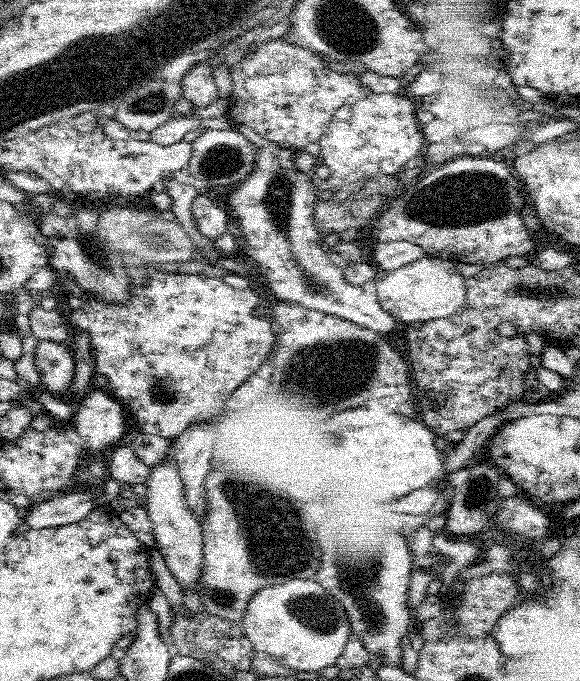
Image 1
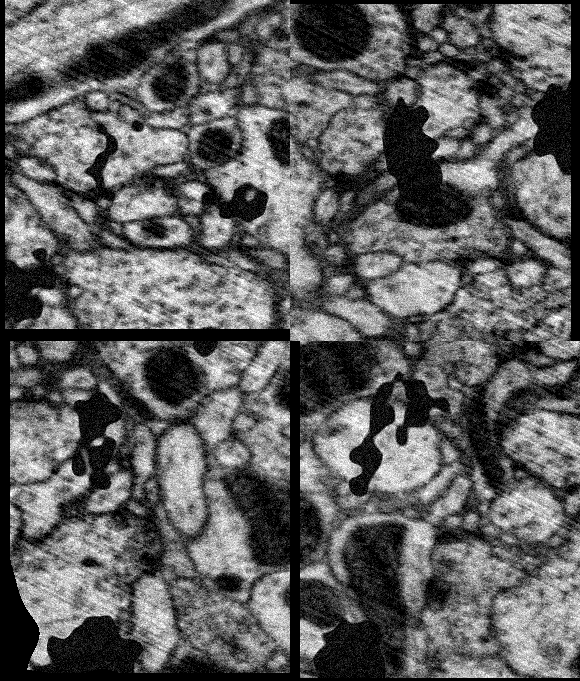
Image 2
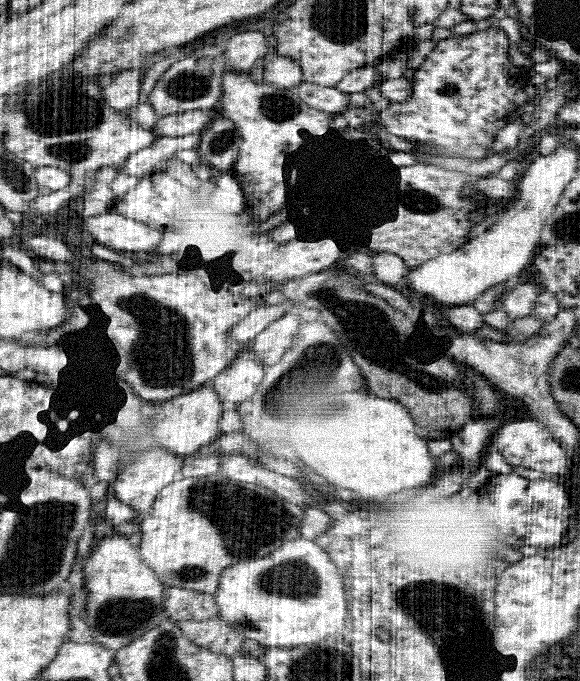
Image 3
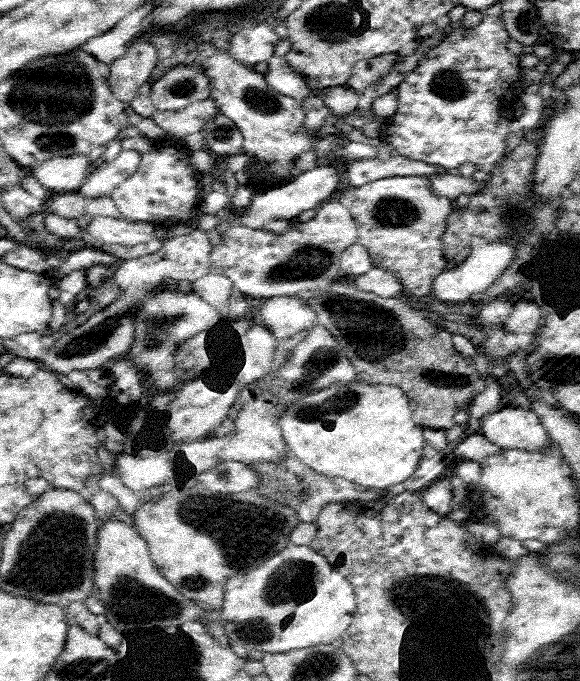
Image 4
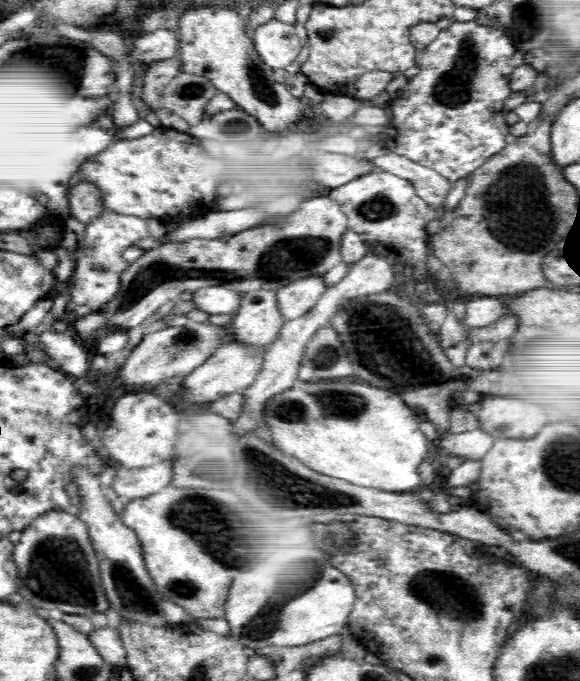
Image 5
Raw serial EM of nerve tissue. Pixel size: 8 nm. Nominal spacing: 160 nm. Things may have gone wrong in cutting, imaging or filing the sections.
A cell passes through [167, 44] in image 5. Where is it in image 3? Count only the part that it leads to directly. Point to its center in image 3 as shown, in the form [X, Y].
[123, 90]

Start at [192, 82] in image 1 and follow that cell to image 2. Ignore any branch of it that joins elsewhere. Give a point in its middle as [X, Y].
[213, 61]

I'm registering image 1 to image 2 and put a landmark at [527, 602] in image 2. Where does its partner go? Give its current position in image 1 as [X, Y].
[518, 606]

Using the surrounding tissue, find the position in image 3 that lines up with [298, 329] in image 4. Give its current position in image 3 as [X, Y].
[299, 326]

